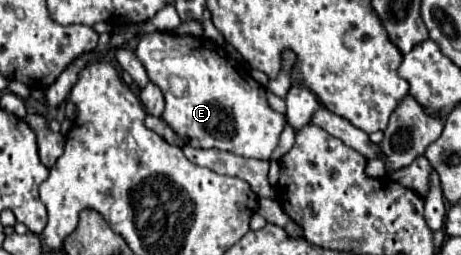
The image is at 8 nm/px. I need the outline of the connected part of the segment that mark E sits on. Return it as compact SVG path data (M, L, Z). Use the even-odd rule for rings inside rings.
M169 32L143 34L137 48L137 58L145 66L149 80L165 94L163 120L177 132L177 136L193 148L217 148L245 158L271 160L279 144L279 134L285 118L267 102L267 90L255 82L237 60L233 60L213 40L195 36L175 36ZM169 78L185 78L187 94L173 96Z

